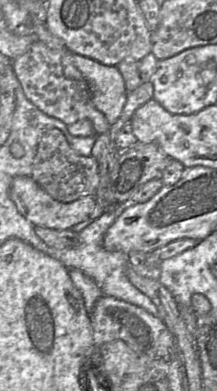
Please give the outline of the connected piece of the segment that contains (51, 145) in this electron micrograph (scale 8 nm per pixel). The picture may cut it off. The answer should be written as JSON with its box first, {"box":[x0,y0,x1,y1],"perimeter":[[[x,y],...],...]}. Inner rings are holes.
{"box":[30,129,100,203],"perimeter":[[[58,129],[46,131],[40,139],[30,177],[54,199],[63,203],[71,203],[86,196],[93,196],[96,199],[100,183],[96,158],[79,155]]]}

